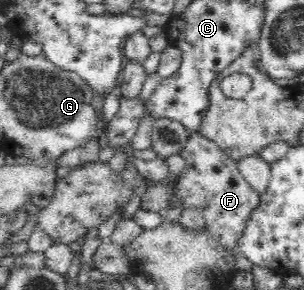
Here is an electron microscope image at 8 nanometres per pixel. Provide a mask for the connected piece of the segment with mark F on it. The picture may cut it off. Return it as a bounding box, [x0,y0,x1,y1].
[172,132,261,248]

